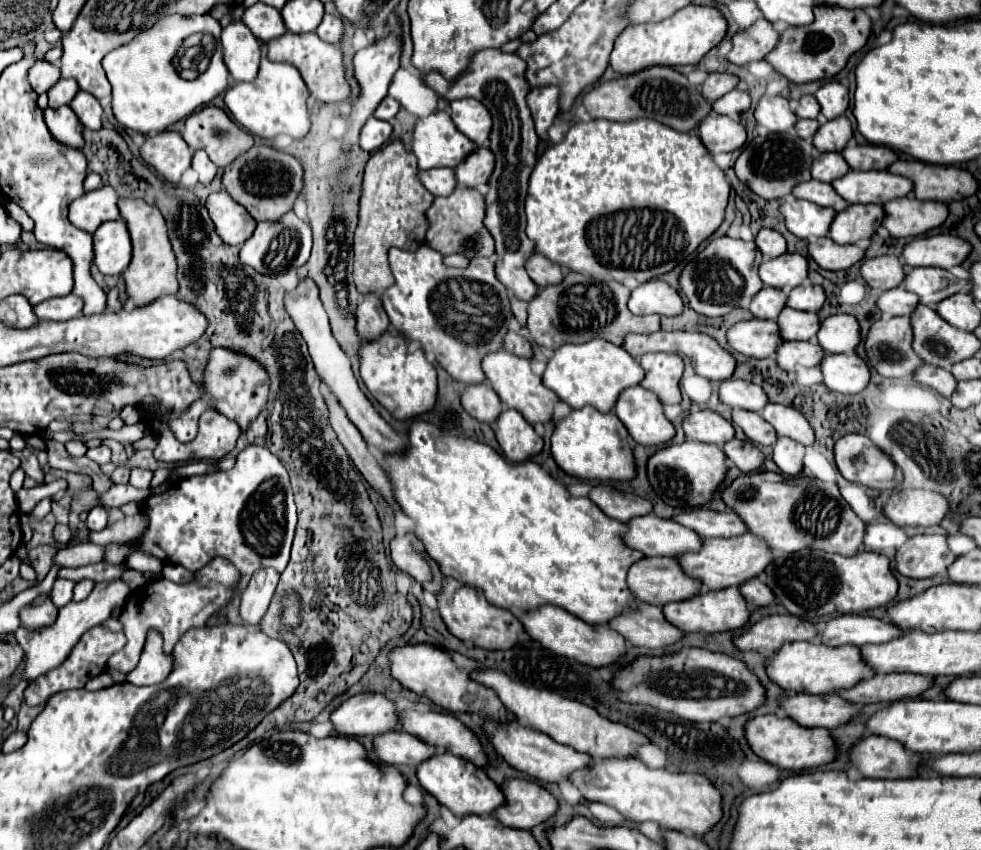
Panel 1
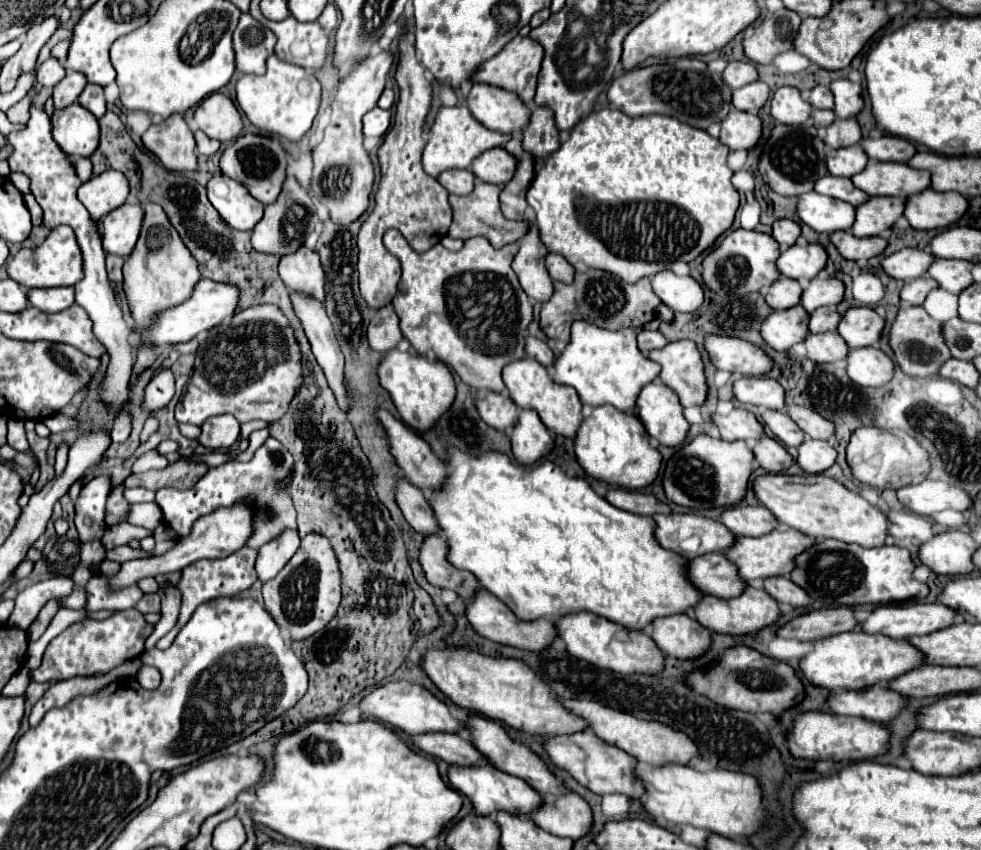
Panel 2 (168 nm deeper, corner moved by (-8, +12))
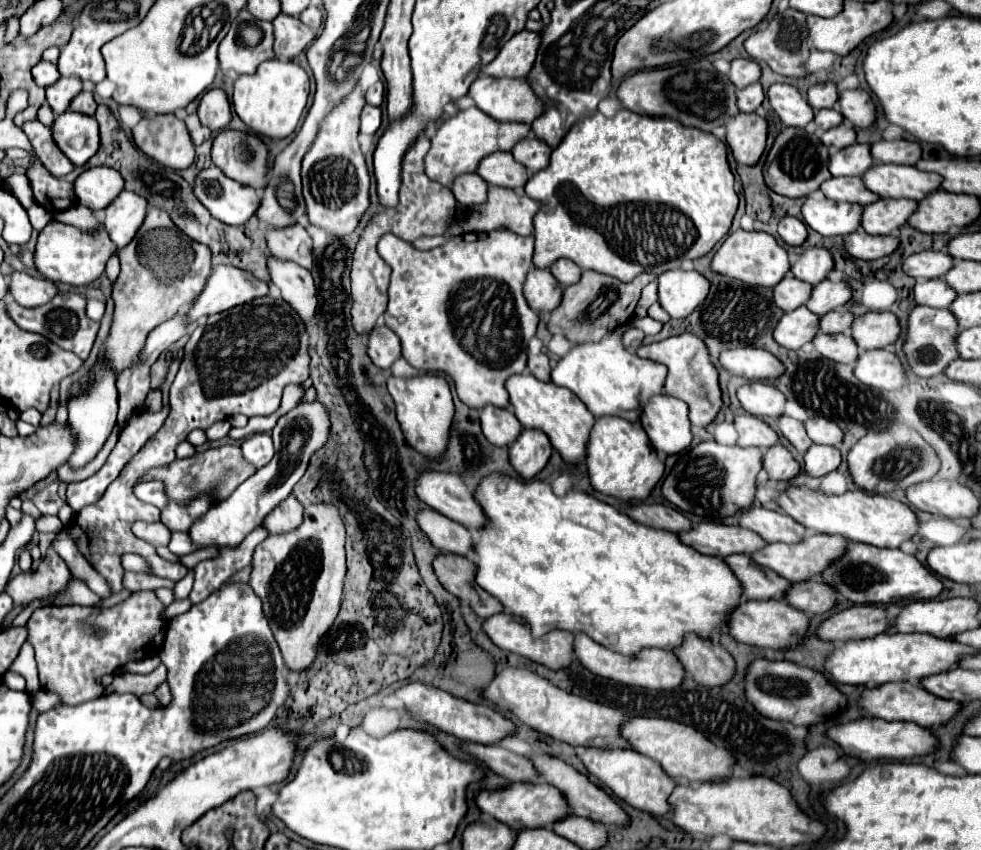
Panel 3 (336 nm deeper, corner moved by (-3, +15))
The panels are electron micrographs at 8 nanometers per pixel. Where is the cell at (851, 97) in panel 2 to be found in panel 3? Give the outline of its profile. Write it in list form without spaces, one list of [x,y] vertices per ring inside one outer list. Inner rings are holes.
[[[861,88],[841,90],[837,104],[843,118],[855,128],[869,128],[875,122],[875,106],[871,102],[871,96]]]

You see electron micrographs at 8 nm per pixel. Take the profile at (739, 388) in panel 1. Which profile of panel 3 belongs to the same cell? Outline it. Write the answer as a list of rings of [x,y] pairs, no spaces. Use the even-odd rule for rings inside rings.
[[[763,380],[743,384],[737,390],[737,398],[739,398],[741,406],[753,416],[779,418],[783,414],[783,404],[785,404],[783,392]]]

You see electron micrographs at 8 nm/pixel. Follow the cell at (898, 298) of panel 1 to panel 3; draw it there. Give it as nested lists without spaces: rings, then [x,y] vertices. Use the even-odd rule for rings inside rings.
[[[933,278],[933,280],[917,280],[913,286],[913,298],[917,304],[923,306],[933,306],[933,308],[949,308],[951,300],[957,294],[953,288],[943,278]]]

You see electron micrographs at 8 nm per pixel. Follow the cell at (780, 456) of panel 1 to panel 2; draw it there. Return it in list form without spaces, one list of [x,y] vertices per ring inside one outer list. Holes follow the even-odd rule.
[[[806,437],[806,441],[798,447],[798,465],[806,473],[824,473],[836,463],[836,449],[828,441],[818,441]]]

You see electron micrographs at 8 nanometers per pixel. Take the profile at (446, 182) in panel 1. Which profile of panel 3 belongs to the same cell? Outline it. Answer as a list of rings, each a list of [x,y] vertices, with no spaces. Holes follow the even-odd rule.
[[[475,172],[461,174],[453,180],[451,192],[457,198],[457,202],[461,202],[463,206],[481,204],[481,200],[485,200],[487,196],[487,182]]]

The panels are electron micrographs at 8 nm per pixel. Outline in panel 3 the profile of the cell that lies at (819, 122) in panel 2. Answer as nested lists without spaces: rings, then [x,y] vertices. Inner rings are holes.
[[[827,108],[827,110],[819,110],[819,112],[815,114],[813,122],[815,122],[815,126],[819,126],[819,128],[823,128],[823,130],[829,130],[829,128],[837,126],[839,122],[843,122],[843,116],[841,116],[841,112],[837,112],[835,108]]]

